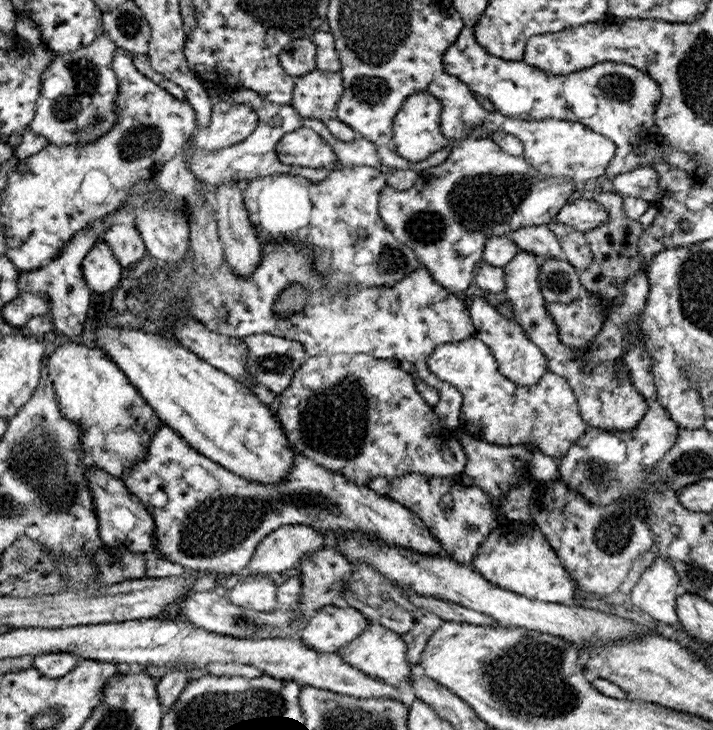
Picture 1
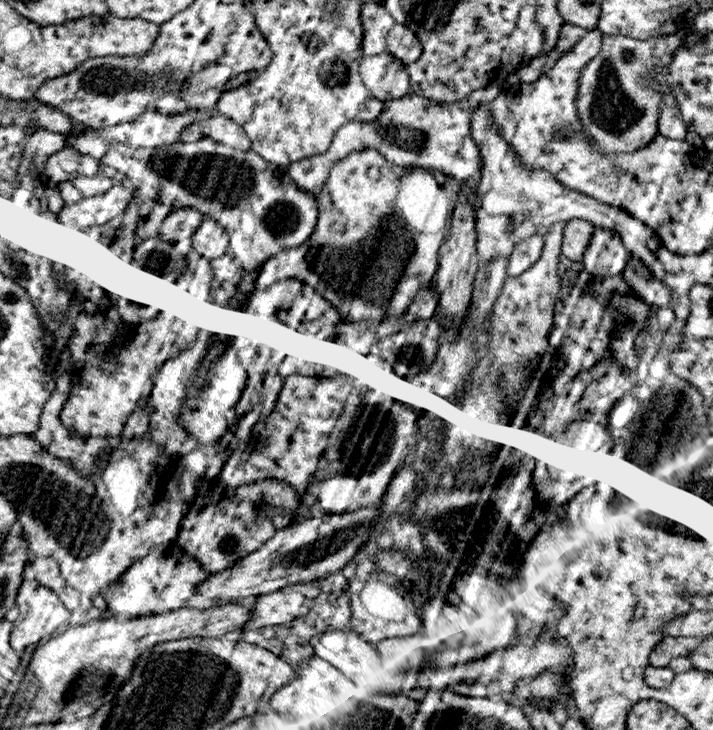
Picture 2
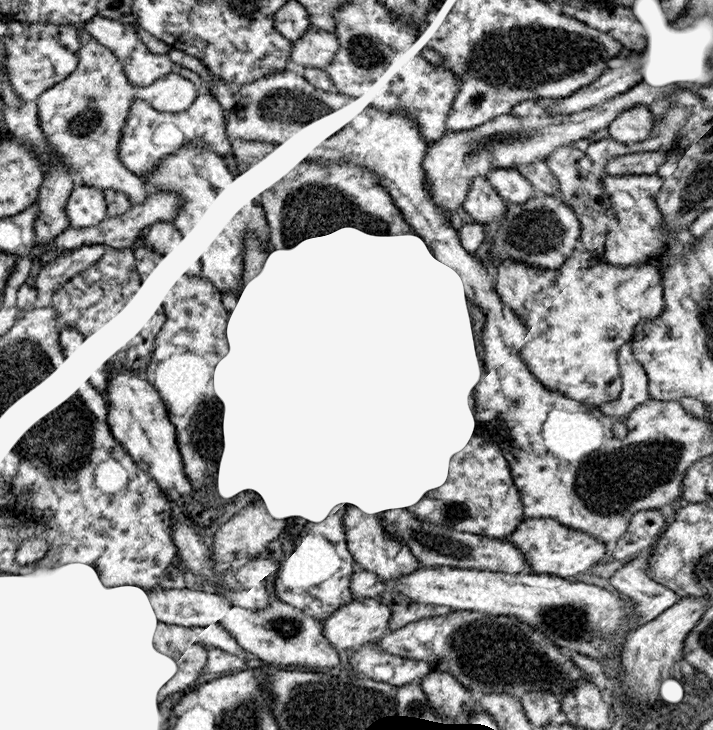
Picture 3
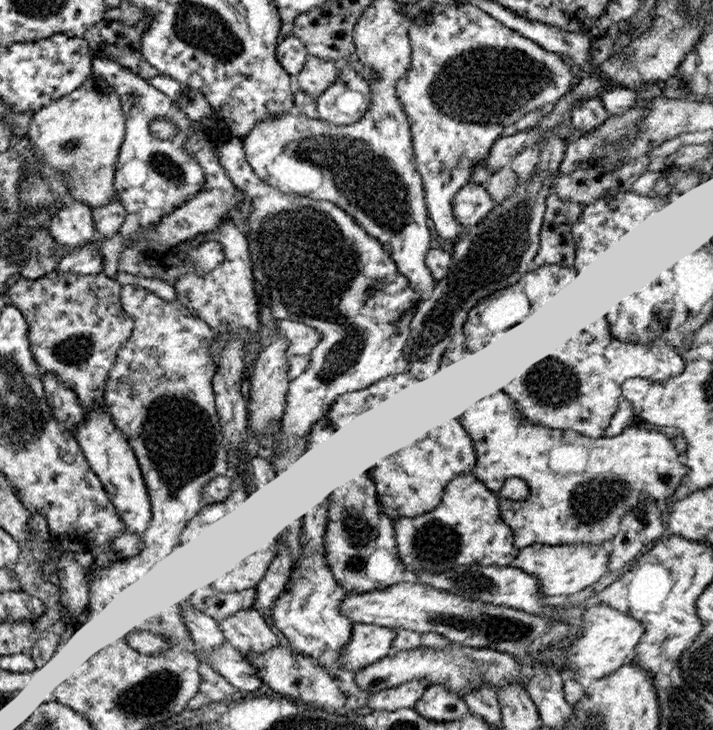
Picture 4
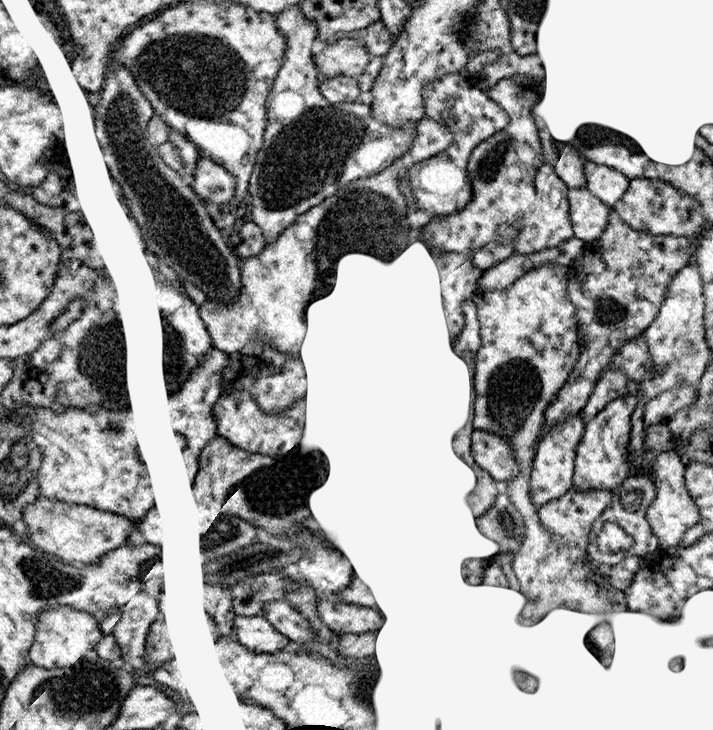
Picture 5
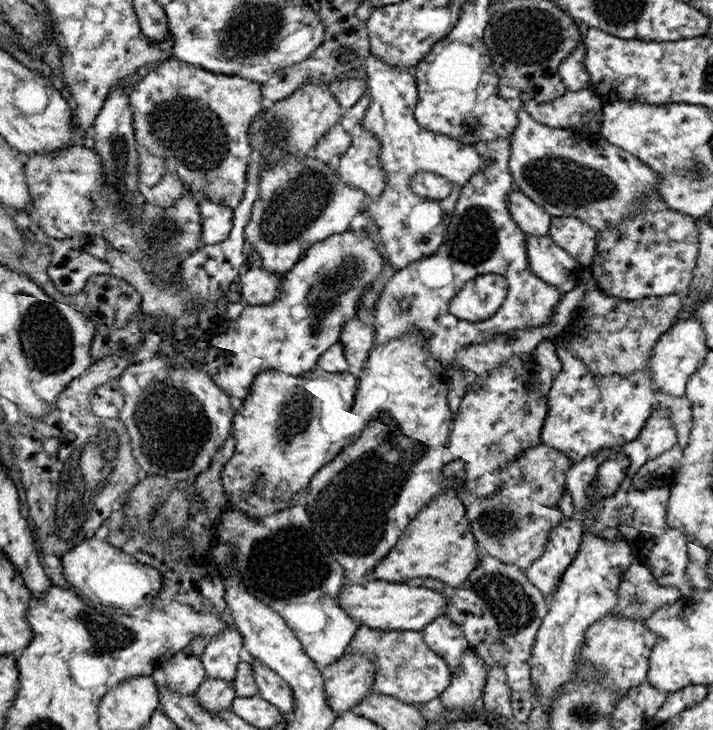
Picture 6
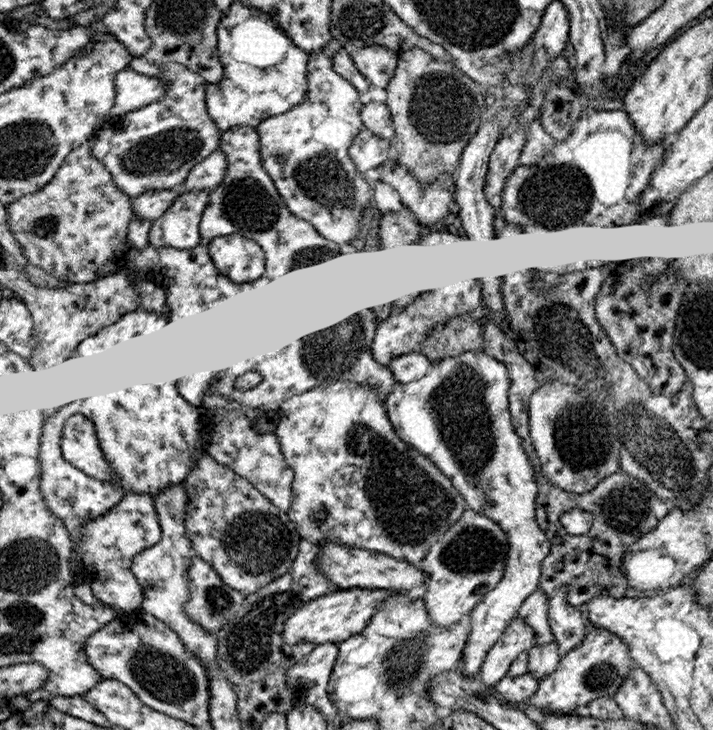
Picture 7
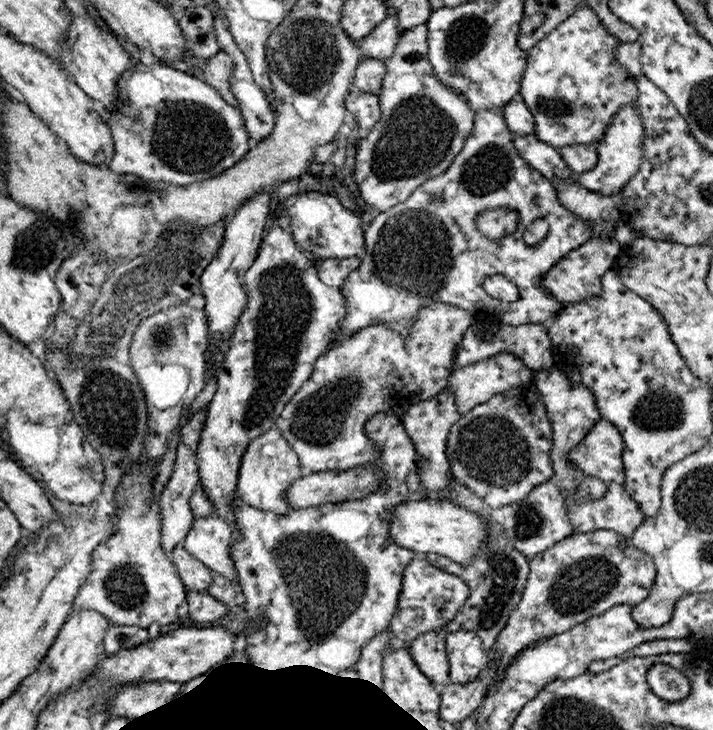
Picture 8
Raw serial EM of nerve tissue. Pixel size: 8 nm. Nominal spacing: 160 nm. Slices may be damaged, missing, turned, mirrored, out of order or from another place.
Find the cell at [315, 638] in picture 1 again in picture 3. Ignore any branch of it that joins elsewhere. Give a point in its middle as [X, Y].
[360, 622]

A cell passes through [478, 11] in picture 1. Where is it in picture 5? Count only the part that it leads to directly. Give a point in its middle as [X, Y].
[211, 66]

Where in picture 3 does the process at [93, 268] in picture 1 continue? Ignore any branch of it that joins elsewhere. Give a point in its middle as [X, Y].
[85, 207]

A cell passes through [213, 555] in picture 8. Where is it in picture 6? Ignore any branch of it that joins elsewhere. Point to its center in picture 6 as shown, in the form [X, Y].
[272, 688]

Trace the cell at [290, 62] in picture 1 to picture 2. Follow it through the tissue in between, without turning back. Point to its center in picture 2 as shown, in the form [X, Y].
[403, 43]

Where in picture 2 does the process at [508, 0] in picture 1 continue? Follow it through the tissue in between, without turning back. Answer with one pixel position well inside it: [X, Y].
[159, 5]

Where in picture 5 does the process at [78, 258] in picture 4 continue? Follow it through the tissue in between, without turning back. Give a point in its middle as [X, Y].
[590, 214]

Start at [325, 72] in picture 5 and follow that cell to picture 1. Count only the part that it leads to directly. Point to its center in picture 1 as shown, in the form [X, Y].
[314, 95]

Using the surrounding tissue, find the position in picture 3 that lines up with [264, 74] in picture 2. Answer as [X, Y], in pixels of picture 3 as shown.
[432, 55]

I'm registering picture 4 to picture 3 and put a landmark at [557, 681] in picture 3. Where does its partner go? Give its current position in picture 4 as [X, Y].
[538, 706]

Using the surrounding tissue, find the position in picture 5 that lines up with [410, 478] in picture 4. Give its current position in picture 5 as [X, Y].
[293, 426]

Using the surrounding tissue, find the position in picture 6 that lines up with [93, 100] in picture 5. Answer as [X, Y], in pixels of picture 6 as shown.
[90, 154]

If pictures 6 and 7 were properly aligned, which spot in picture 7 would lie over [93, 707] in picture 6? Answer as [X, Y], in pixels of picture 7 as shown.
[666, 682]

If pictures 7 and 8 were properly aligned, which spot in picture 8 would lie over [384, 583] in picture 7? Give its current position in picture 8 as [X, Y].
[360, 494]

